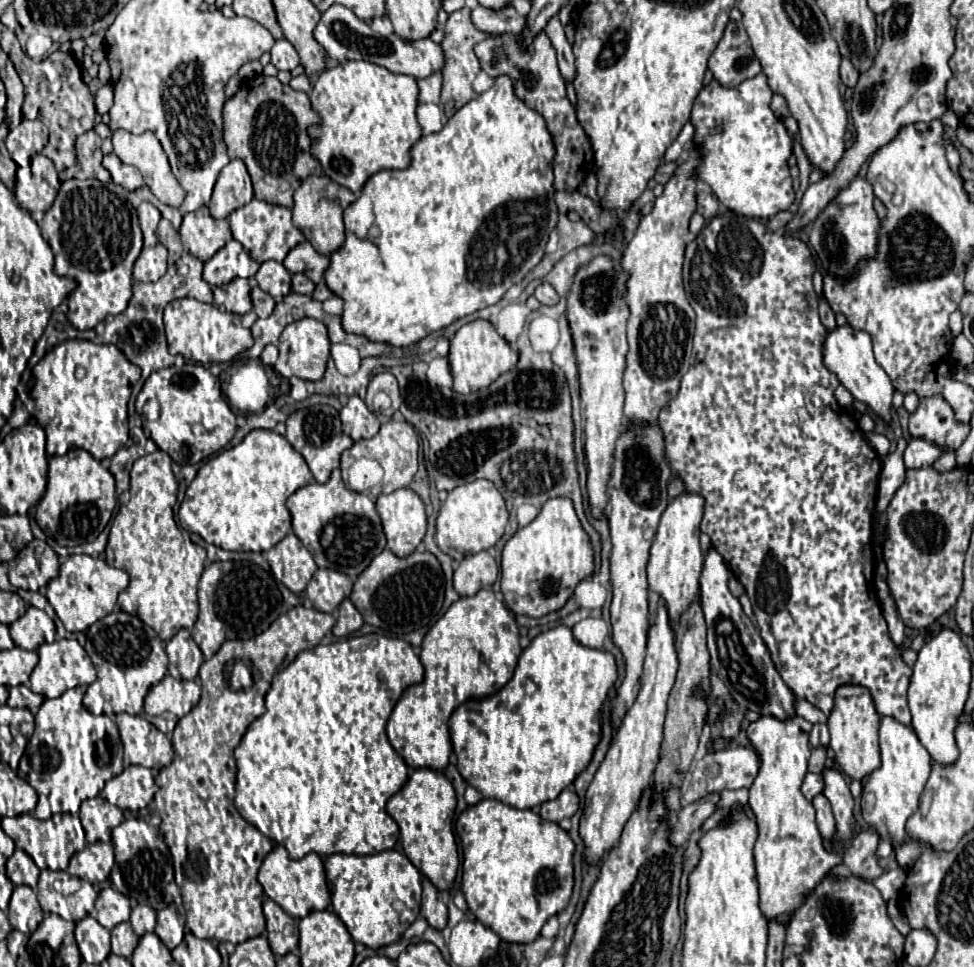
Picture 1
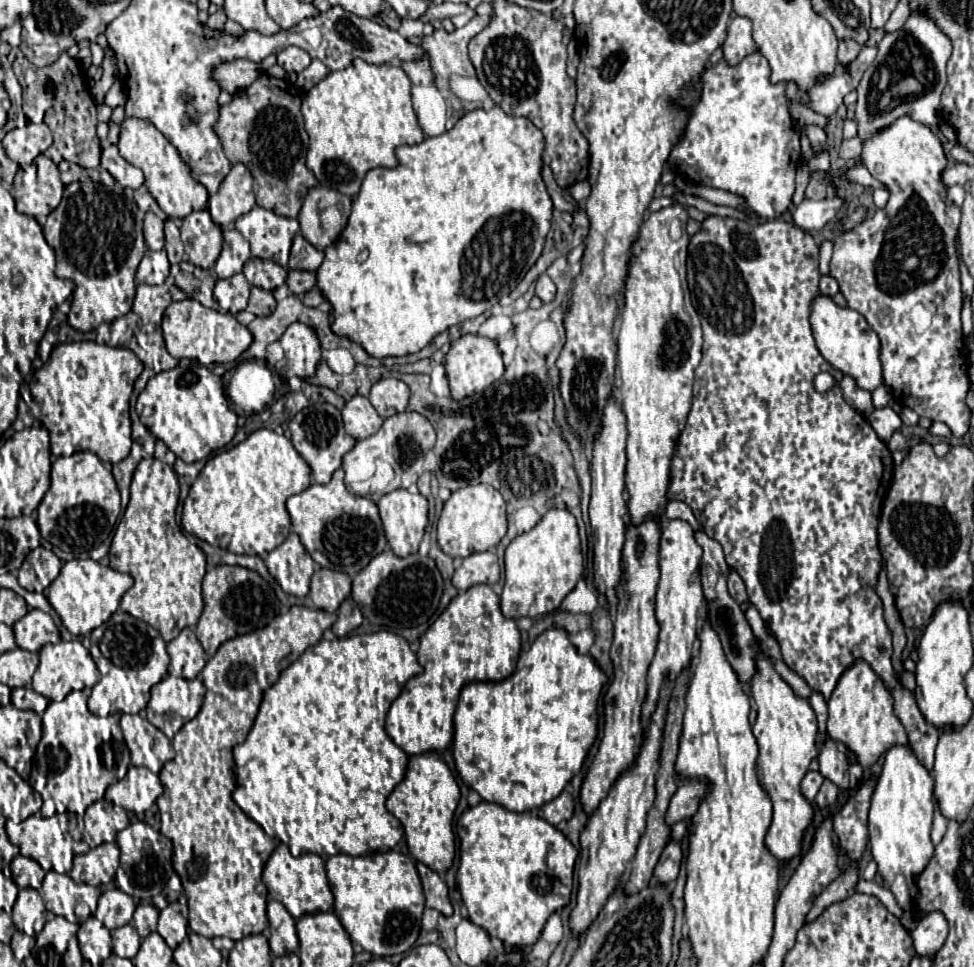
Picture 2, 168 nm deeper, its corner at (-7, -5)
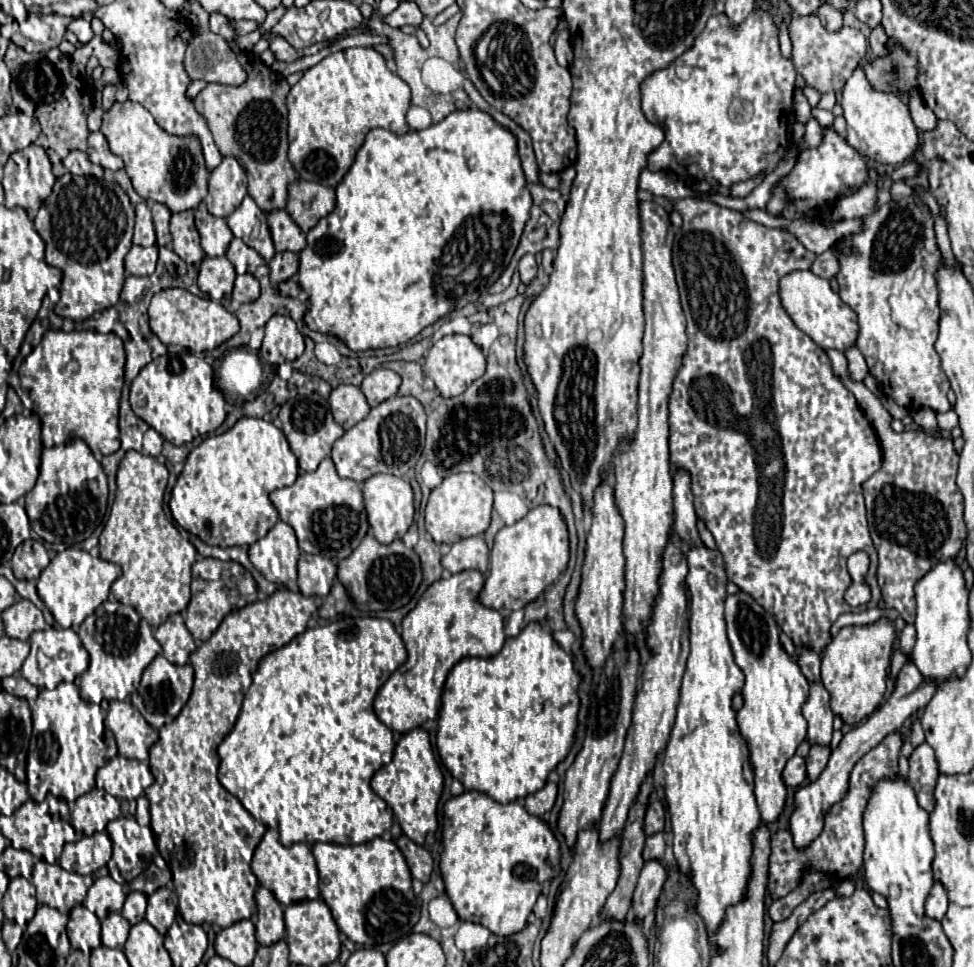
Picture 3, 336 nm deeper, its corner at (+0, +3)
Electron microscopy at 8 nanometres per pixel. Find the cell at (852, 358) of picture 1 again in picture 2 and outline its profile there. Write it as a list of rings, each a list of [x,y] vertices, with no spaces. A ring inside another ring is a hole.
[[[817,296],[815,302],[811,304],[811,328],[813,328],[813,336],[821,356],[833,368],[841,370],[845,376],[851,376],[855,384],[867,392],[873,392],[875,388],[883,386],[879,336],[871,330],[871,326],[859,312],[851,308],[839,308],[827,296]]]

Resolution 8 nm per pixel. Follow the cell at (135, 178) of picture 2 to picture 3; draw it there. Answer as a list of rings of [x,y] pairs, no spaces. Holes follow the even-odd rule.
[[[90,132],[88,136],[88,150],[86,150],[90,162],[102,166],[102,168],[110,168],[112,172],[124,168],[124,162],[120,162],[120,158],[116,158],[110,150],[108,150],[108,142],[104,138],[102,132]]]

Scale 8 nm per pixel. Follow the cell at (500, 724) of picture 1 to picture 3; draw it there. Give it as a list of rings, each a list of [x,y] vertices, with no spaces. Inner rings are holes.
[[[538,622],[526,624],[516,638],[506,638],[498,654],[518,654],[518,670],[506,656],[464,658],[450,670],[444,682],[438,714],[436,746],[442,764],[464,784],[466,790],[484,792],[504,804],[540,790],[556,764],[566,758],[578,726],[576,714],[580,700],[576,696],[576,688],[580,684],[580,676],[572,668],[572,658],[554,642],[548,630],[542,630]]]

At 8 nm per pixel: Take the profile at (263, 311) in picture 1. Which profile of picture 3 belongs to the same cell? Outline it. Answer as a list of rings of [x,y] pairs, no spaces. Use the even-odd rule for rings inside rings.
[[[252,274],[236,276],[234,292],[232,292],[234,300],[244,304],[244,302],[254,302],[258,296],[260,296],[260,284],[256,282],[256,278]]]

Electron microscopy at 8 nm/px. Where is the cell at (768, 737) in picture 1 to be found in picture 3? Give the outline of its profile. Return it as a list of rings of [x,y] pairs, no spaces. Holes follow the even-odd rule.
[[[740,590],[726,598],[726,624],[736,664],[746,676],[742,686],[744,706],[736,712],[736,722],[750,750],[754,794],[762,822],[770,824],[782,812],[786,800],[786,786],[780,778],[780,770],[784,768],[784,762],[794,756],[798,744],[806,738],[808,724],[802,716],[802,704],[808,698],[808,680],[800,672],[800,666],[782,648],[780,628],[772,614],[768,614],[750,594]]]

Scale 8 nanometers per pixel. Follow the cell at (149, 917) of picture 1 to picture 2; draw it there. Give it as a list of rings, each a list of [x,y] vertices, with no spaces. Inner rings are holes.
[[[141,904],[137,906],[135,918],[131,920],[131,924],[139,932],[139,936],[145,938],[157,930],[157,918],[159,918],[159,910],[153,904]]]

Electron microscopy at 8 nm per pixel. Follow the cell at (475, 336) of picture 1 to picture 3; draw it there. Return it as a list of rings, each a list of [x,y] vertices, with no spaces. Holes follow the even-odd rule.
[[[452,334],[452,336],[444,336],[438,342],[432,344],[432,348],[428,350],[428,356],[424,360],[424,374],[428,378],[432,378],[432,382],[436,384],[438,392],[444,398],[452,398],[456,394],[462,394],[476,378],[480,378],[486,370],[486,356],[484,352],[472,342],[470,336],[462,336],[462,334]]]

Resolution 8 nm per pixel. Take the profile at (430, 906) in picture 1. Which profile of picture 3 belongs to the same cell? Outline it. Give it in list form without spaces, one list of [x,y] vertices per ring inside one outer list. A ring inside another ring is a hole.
[[[404,834],[396,840],[396,844],[402,850],[402,854],[404,854],[404,858],[406,858],[408,866],[410,866],[412,878],[426,884],[428,878],[430,878],[430,872],[432,872],[432,856],[428,854],[428,850],[424,846],[418,846],[416,842],[412,842]]]

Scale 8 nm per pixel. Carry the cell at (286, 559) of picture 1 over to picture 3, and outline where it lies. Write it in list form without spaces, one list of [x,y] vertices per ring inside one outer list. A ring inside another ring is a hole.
[[[276,522],[272,530],[248,548],[250,562],[270,582],[282,586],[288,580],[296,580],[296,564],[300,548],[294,530],[286,522]]]

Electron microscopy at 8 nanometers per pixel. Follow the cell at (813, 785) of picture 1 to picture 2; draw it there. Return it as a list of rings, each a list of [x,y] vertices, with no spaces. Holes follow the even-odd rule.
[[[807,772],[805,778],[803,778],[803,782],[801,782],[801,792],[803,792],[803,796],[805,796],[809,802],[813,802],[813,798],[817,796],[821,784],[823,784],[823,776],[821,776],[819,772]]]

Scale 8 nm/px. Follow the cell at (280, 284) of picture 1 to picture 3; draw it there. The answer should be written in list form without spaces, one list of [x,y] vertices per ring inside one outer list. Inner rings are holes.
[[[234,238],[234,240],[230,242],[228,258],[230,258],[230,262],[234,264],[234,268],[236,268],[238,274],[254,272],[256,266],[266,264],[266,262],[260,258],[260,254],[256,254],[256,250],[252,250],[250,246],[246,246],[240,238]]]

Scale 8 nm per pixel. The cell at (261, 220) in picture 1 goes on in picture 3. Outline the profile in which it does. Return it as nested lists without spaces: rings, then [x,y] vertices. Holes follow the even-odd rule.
[[[246,196],[242,204],[228,216],[228,226],[236,238],[242,238],[266,262],[274,256],[274,244],[264,212],[256,206],[250,196]]]

